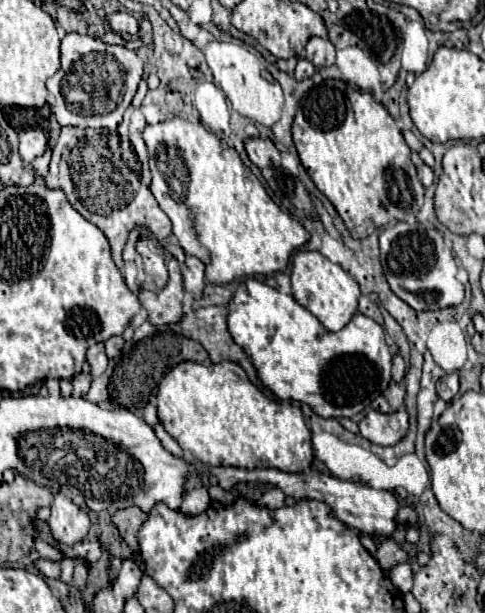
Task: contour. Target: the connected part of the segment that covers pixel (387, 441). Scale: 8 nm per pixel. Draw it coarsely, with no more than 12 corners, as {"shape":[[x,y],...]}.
{"shape":[[369,411],[361,435],[375,445],[397,445],[409,415]]}

